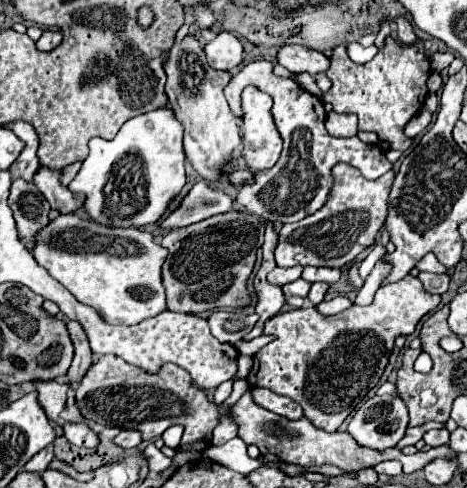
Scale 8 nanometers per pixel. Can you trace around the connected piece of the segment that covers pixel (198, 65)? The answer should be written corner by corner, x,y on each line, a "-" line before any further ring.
191,33
185,35
183,41
173,43
163,67
167,75
165,93
177,119
181,119
181,123
185,125
187,159
193,163
195,171
205,181
213,183
215,179
219,179
221,167
225,167
231,161
231,153
241,141
237,117
231,113
223,95
225,85
231,81
231,73
209,67
199,39

